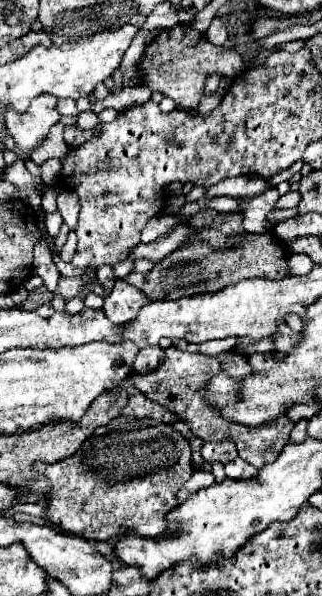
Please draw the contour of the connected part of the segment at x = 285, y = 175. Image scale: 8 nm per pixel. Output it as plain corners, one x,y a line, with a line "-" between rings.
298,160
298,162
294,162
294,166
290,166
286,172
280,172
280,174
275,174
272,176
272,178
268,178
268,182
272,184
272,186
276,187
281,182
284,182
284,180
290,180
294,174
298,174
300,172
300,168
302,168
302,160

